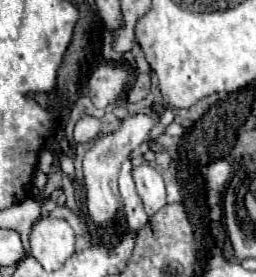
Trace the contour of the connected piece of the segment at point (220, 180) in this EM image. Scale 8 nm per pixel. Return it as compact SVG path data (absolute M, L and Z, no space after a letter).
M214 161L202 169L198 169L198 173L204 177L206 181L206 199L210 203L210 221L212 221L212 235L216 235L216 227L218 227L218 221L220 221L220 215L222 215L222 209L220 209L220 197L218 193L224 189L224 185L230 181L232 177L232 161Z

